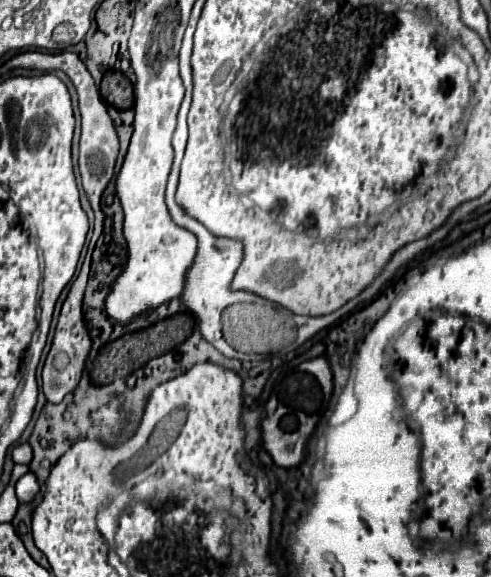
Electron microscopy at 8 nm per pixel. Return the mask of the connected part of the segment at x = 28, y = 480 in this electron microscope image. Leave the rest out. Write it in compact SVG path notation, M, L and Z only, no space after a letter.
M26 472L18 482L16 482L16 498L20 504L30 504L36 496L40 494L40 484L34 472Z

